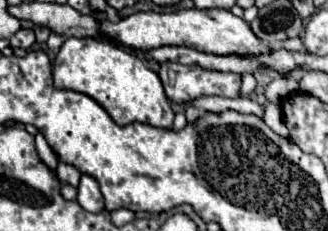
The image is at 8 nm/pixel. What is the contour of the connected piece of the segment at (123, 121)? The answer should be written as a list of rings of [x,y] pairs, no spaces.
[[[67,38],[55,58],[53,80],[55,88],[75,90],[93,98],[119,126],[143,122],[155,128],[169,128],[173,124],[173,110],[159,76],[139,56],[115,44],[93,42],[93,38]]]

